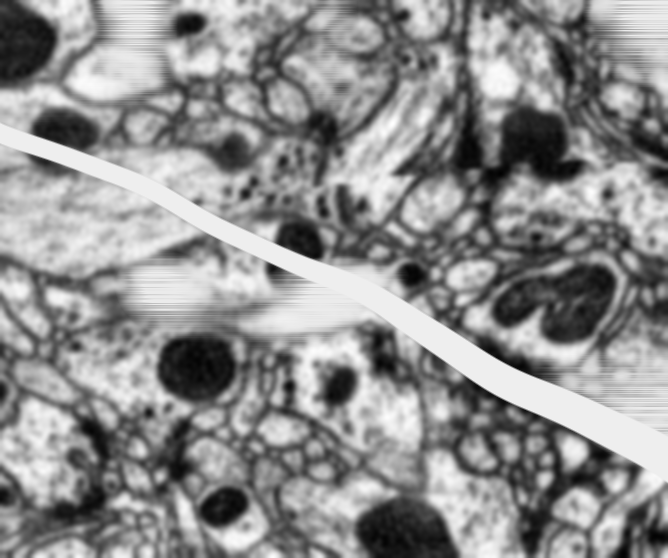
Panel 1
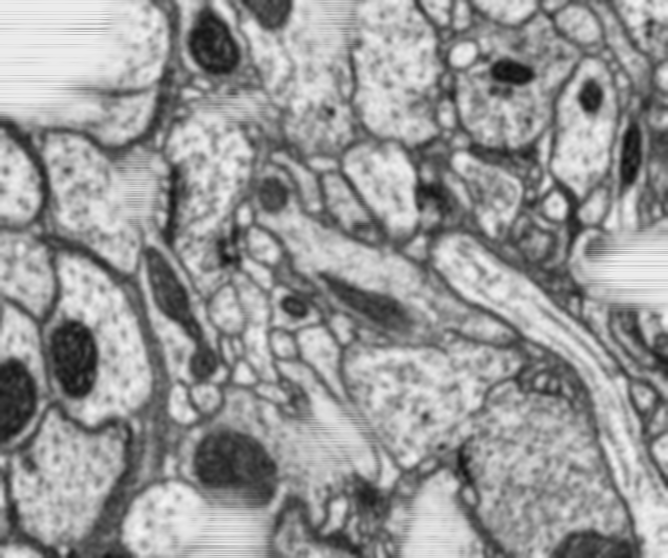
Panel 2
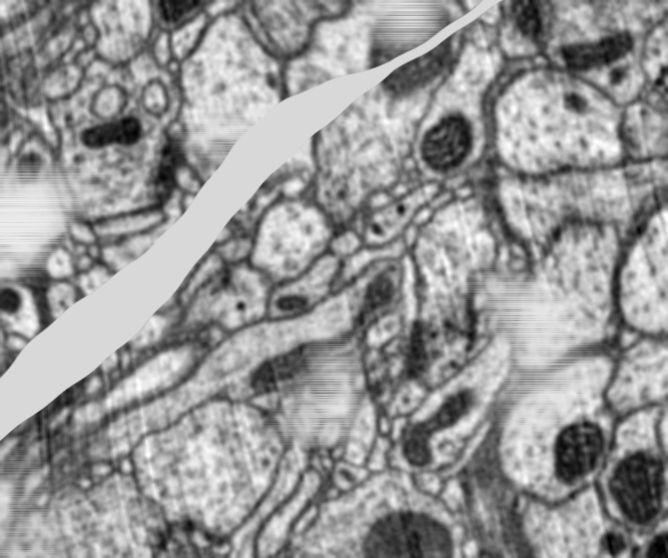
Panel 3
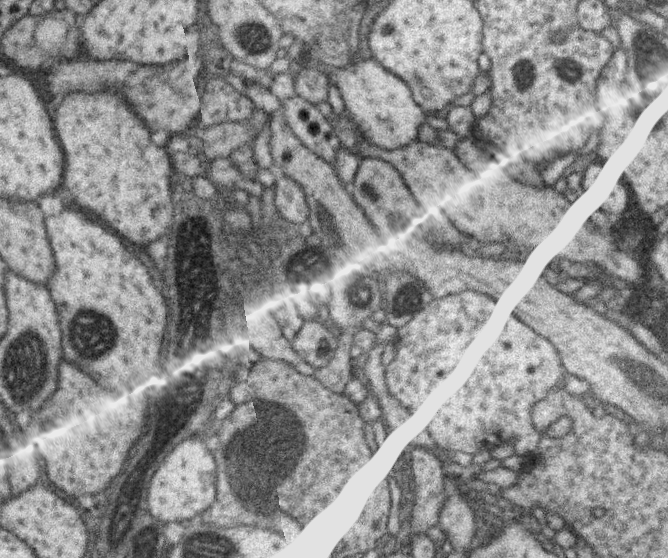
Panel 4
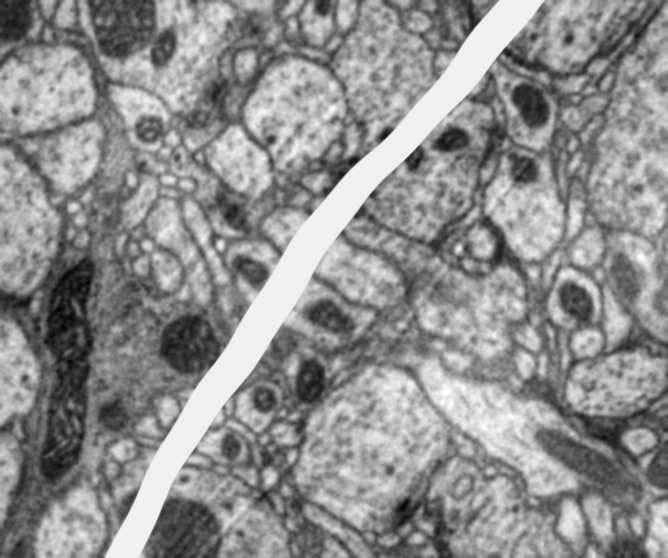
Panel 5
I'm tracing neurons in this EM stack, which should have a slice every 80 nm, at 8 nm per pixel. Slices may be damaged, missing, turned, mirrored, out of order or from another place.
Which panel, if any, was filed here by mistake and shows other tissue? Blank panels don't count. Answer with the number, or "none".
1

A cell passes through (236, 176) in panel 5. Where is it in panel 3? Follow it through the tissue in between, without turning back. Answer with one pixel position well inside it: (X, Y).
(292, 234)

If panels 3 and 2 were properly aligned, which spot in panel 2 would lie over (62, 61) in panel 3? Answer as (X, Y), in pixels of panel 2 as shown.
(578, 0)

